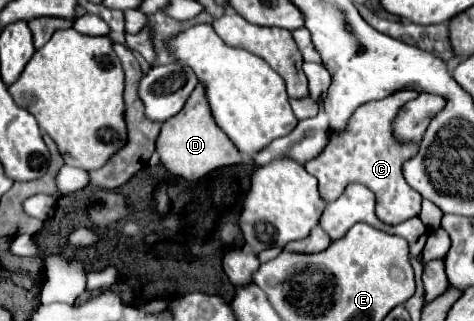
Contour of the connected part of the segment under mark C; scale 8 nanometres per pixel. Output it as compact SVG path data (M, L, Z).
M401 90L389 98L359 106L343 128L343 134L327 140L327 146L311 158L311 162L303 164L305 170L317 178L320 194L326 203L337 200L349 182L359 182L377 196L377 218L381 222L395 226L411 216L419 216L423 198L417 190L405 184L402 173L403 162L411 158L415 150L413 146L395 144L391 136L391 120L397 116L399 108L417 94L417 90Z

